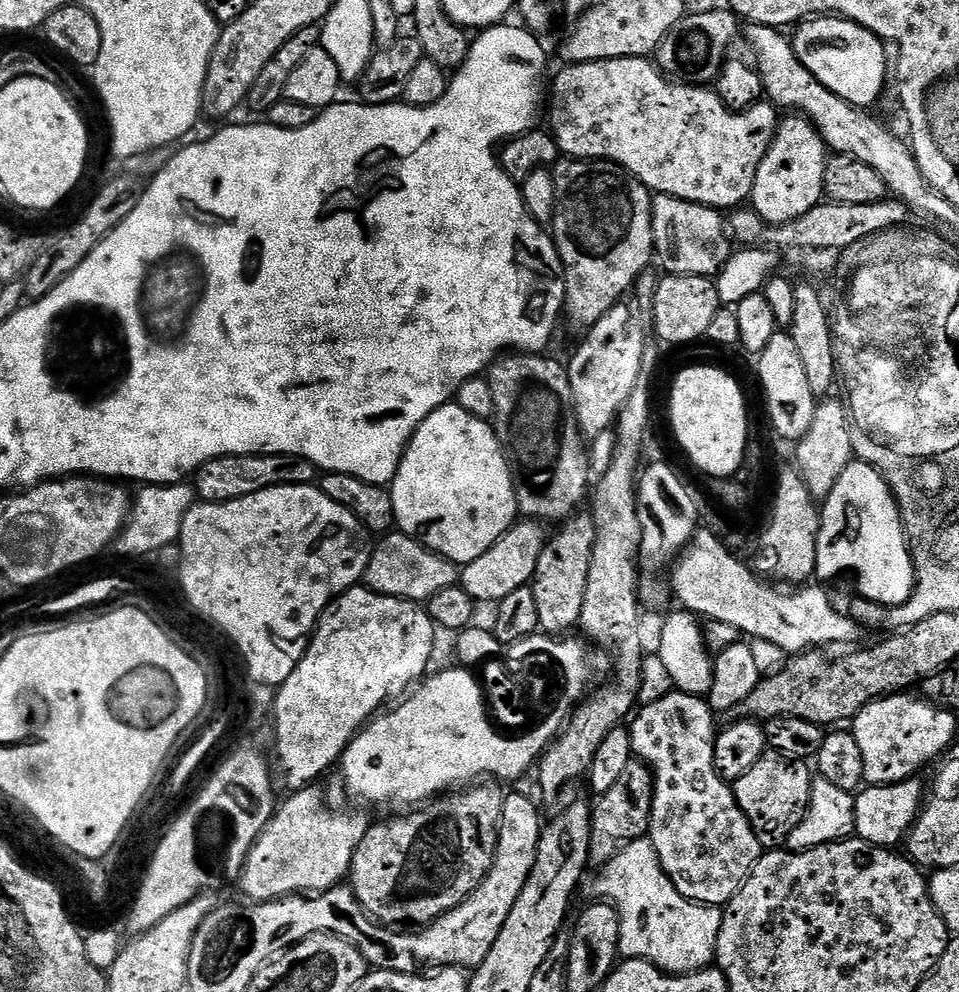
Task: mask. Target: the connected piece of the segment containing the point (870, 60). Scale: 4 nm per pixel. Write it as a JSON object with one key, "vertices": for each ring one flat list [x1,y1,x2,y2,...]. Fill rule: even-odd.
{"vertices":[[821,16,805,20,791,37,792,49,798,54,802,66,834,94,858,108,867,109,884,92,884,79,890,76,890,58,884,53,880,37,852,20,835,16]]}

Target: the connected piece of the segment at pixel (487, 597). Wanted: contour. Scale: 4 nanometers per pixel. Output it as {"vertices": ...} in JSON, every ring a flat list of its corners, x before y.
{"vertices":[[536,522,513,524,505,536,498,538,498,542,494,542,494,546,486,550,486,554,481,554,479,558,474,558,474,562,459,569,459,585,466,590,466,594,470,594,470,598,476,601,477,605,496,606,514,590,531,585,532,575,538,566,538,558,546,543,546,535,544,536,540,528,543,527]]}

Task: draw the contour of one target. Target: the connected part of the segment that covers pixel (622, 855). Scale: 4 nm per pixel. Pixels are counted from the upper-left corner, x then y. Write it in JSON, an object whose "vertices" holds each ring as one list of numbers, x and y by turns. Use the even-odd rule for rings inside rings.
{"vertices":[[651,839,625,844,597,872,597,897,613,905,620,916,621,957,645,960,660,971,677,976,701,971,715,961,721,909,687,900,660,869]]}

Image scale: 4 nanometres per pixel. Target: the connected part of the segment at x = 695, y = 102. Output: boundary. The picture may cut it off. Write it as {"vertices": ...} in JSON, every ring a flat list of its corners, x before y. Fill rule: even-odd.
{"vertices":[[639,56,570,64,561,69,556,81,550,84,550,131,565,157,608,160,641,180,653,194,689,200,707,208,736,210,751,197,758,166,776,137,778,112,771,103,753,104,745,112,731,112,719,102,708,104,707,87,673,80,651,59]]}

